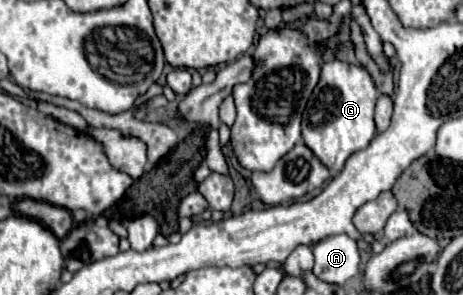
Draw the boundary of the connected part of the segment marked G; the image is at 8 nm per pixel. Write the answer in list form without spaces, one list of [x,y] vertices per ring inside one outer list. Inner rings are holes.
[[[326,61],[322,63],[320,81],[310,95],[310,101],[302,115],[302,137],[310,151],[330,169],[340,171],[346,159],[364,149],[376,135],[374,125],[374,105],[378,99],[376,85],[370,73],[362,65],[352,65],[346,61]]]

